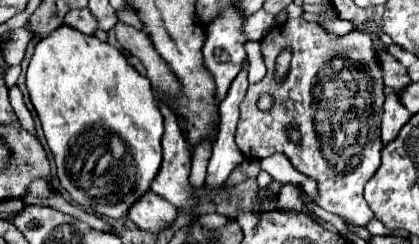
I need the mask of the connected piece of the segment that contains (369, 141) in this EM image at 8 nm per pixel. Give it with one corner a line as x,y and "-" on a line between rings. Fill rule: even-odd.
298,17
288,19
280,31
272,27
260,43
268,71
260,83
248,87
246,97
240,103
236,131
238,149
248,159
264,159
274,153
284,153
300,173
318,183
316,203
322,209
342,215
354,225
366,225
374,213
362,193
366,181
380,167
382,139
378,135
378,123
384,103
382,67
372,41
364,35
362,43
356,43
356,49
354,45
338,45
334,33
328,33
318,23
308,23
-
286,47
292,51
290,71
278,81
274,75
276,57
-
338,49
356,53
338,53
-
262,93
268,93
274,99
274,105
268,111
258,107
-
290,127
302,135
298,143
286,139
286,129

